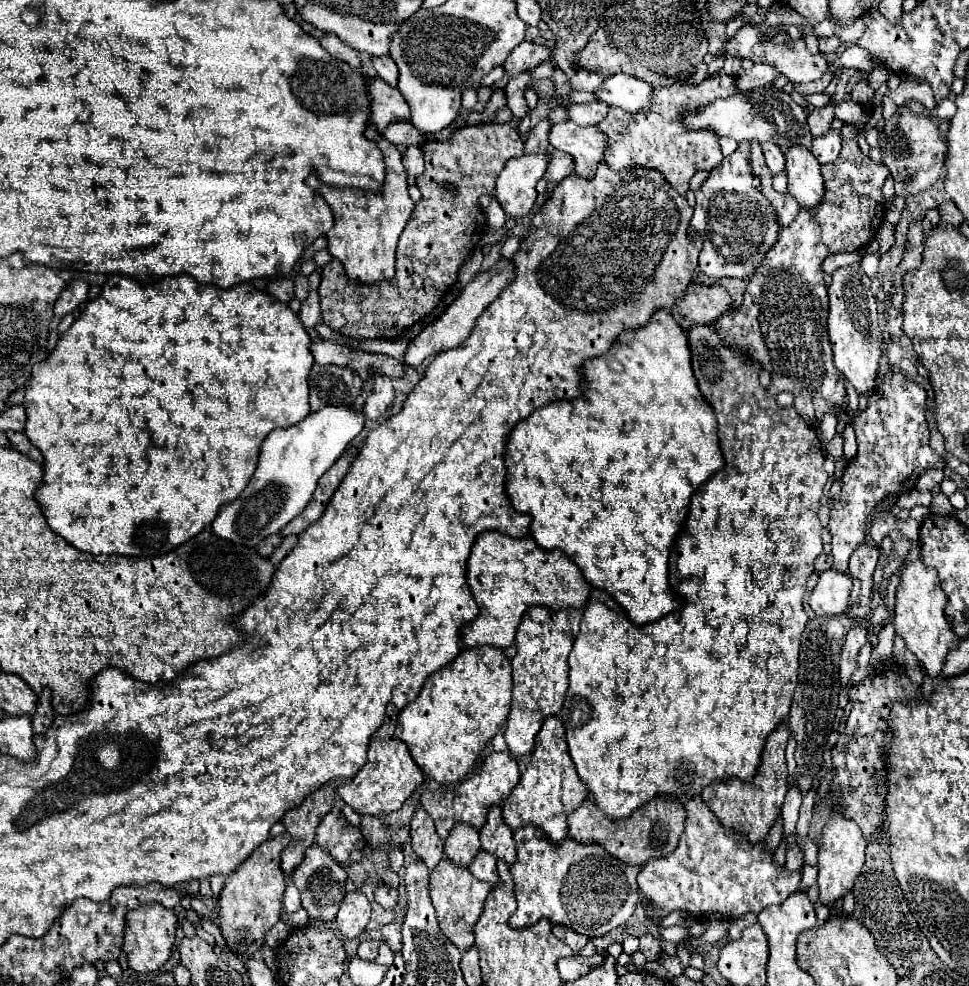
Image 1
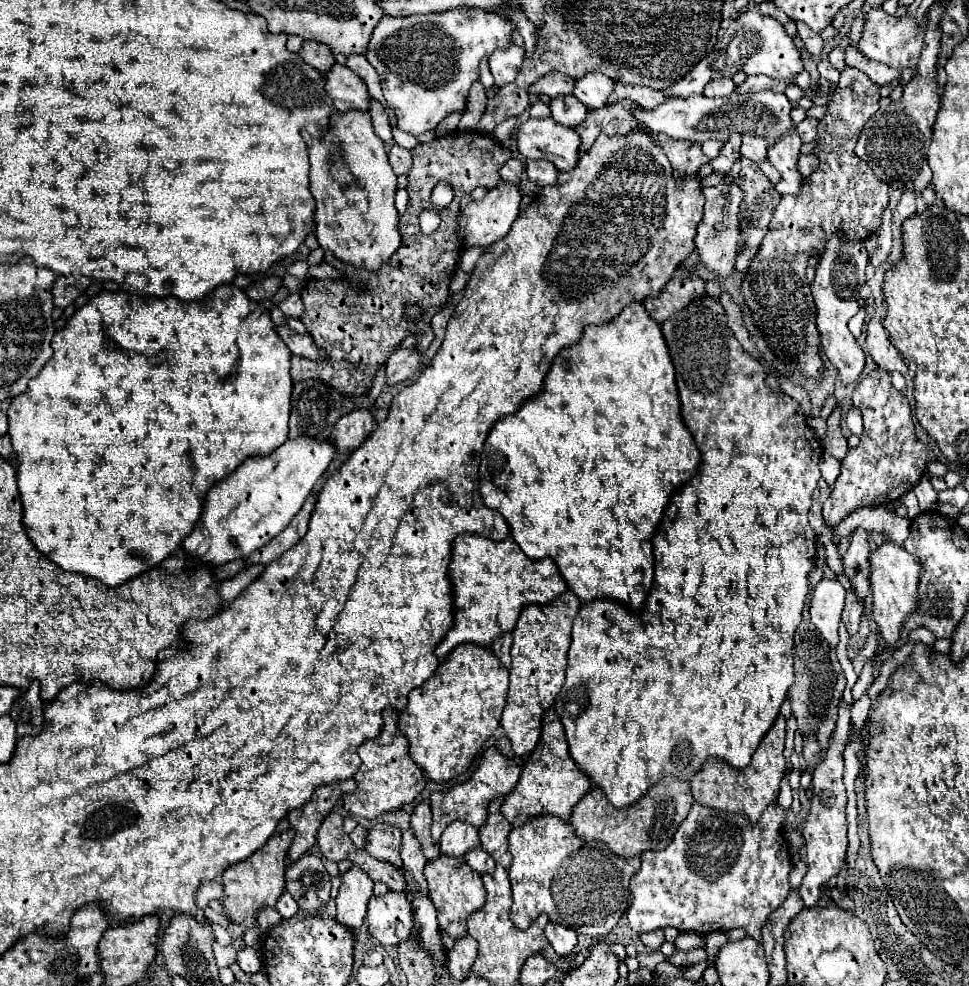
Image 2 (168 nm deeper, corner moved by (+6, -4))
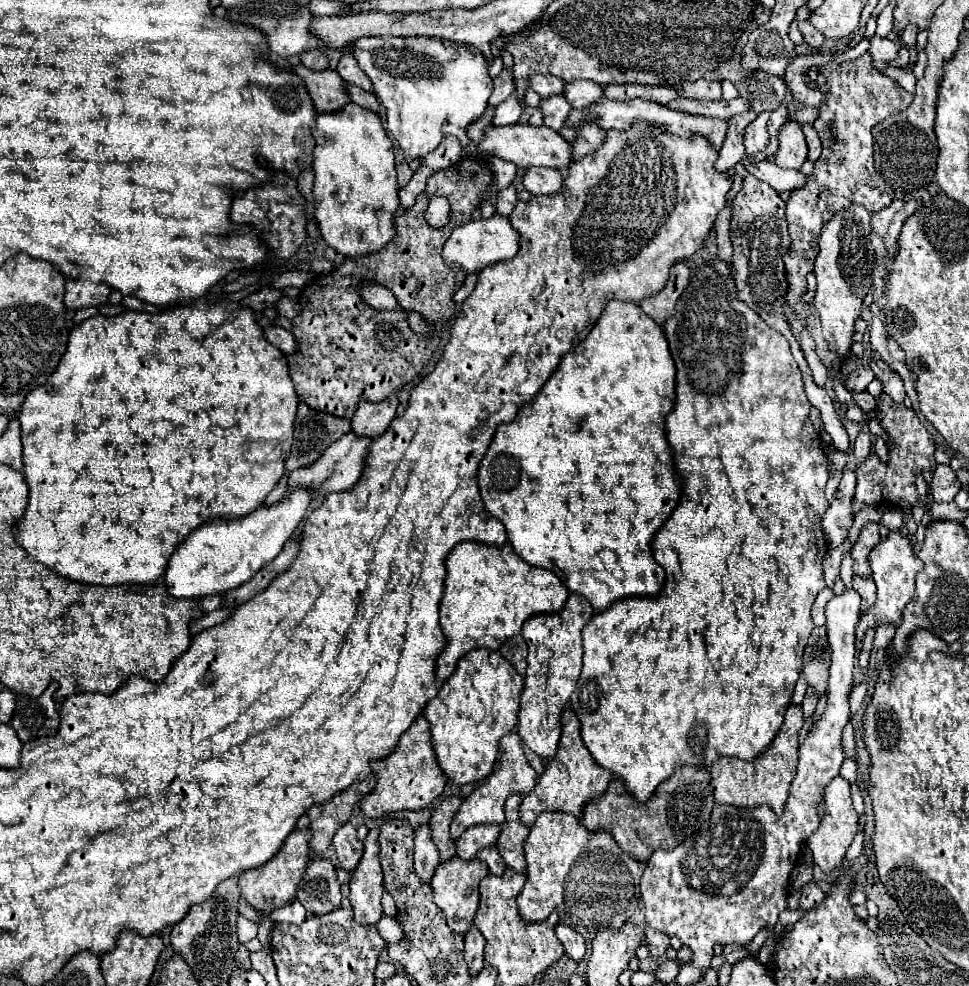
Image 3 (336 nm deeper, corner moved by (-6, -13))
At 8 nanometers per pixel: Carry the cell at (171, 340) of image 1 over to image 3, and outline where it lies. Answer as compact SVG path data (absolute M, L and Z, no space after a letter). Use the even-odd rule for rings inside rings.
M195 300L189 304L171 306L167 310L149 314L125 310L117 316L93 316L83 320L69 334L67 352L59 362L53 376L29 392L19 412L21 442L23 442L23 474L29 484L29 504L21 524L17 526L17 540L29 556L45 564L59 576L81 584L119 586L119 584L145 584L151 586L163 578L169 556L177 546L201 524L213 518L239 518L253 512L265 502L267 494L275 488L285 472L287 452L291 452L293 422L299 406L295 386L289 376L287 356L267 342L263 328L257 324L251 308L230 300L217 303Z

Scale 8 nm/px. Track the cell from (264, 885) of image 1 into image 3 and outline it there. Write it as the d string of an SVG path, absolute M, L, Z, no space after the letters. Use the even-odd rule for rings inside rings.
M293 830L275 858L271 858L267 864L259 868L243 872L239 876L239 888L243 900L247 900L257 912L265 916L271 914L275 908L283 908L289 902L293 902L297 886L305 876L305 868L309 864L309 838L311 838L311 830Z

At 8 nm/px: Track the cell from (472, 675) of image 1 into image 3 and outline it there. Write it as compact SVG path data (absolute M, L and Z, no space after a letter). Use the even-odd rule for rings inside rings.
M471 650L467 652L459 662L455 672L443 682L439 694L427 702L423 716L427 718L431 726L431 742L437 756L439 766L443 768L443 774L453 784L469 784L483 780L491 774L493 762L497 758L499 740L513 730L517 724L517 712L519 712L519 698L523 692L523 678L517 674L517 670L499 654L491 650Z

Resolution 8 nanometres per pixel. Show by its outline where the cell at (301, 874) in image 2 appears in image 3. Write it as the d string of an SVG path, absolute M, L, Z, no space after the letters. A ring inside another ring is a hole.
M317 858L307 866L307 874L299 882L297 900L305 906L307 912L315 916L321 916L339 908L341 892L339 892L337 872L329 860Z

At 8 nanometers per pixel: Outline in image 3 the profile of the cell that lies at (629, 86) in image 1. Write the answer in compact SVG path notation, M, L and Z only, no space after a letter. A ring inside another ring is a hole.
M575 80L565 86L565 98L573 108L589 108L603 98L603 86L589 80Z

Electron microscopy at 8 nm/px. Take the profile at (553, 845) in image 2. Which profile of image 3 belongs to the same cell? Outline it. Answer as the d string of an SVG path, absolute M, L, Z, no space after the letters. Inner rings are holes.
M541 812L523 846L527 880L517 896L517 906L525 922L547 920L557 910L563 924L591 942L599 928L621 928L635 914L645 864L627 856L611 834L589 832L565 812Z

